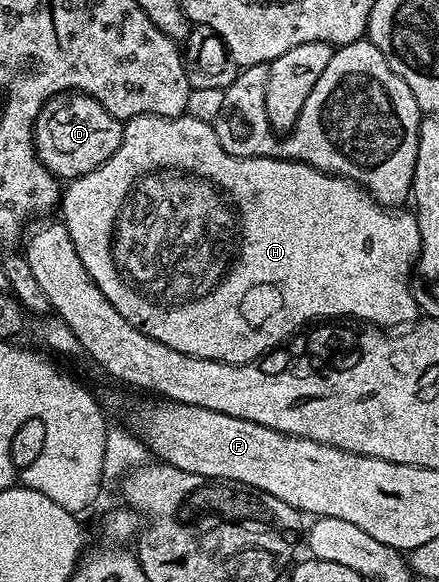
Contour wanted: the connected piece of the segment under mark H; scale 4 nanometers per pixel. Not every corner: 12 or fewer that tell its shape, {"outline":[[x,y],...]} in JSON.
{"outline":[[138,114],[59,203],[139,332],[240,366],[418,321],[416,213]]}

